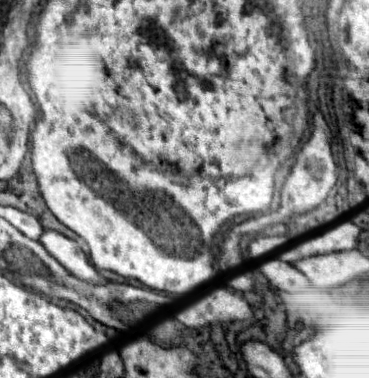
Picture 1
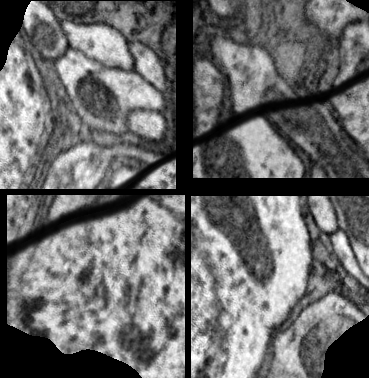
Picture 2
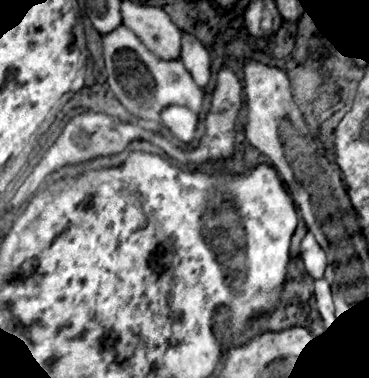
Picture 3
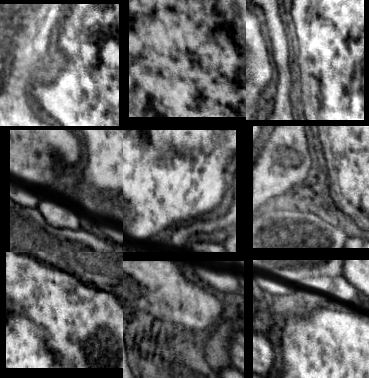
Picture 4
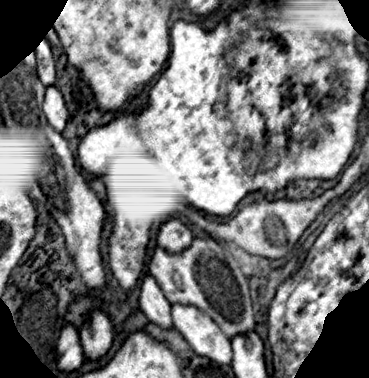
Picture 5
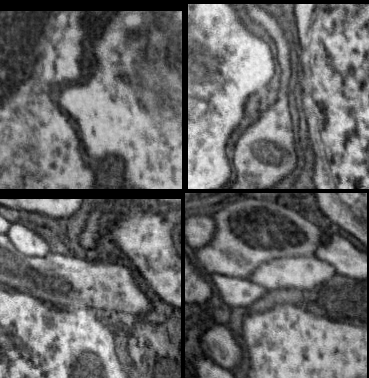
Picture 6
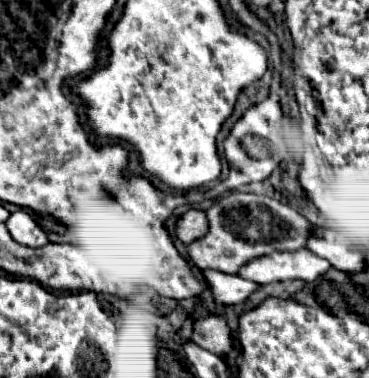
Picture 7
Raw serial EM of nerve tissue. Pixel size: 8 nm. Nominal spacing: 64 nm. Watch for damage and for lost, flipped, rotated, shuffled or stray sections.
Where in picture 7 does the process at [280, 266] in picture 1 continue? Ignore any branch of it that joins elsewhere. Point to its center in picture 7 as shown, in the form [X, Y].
[226, 289]

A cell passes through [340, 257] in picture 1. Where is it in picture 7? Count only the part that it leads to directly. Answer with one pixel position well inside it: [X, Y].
[304, 265]

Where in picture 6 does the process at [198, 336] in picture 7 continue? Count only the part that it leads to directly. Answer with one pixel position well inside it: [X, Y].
[218, 342]

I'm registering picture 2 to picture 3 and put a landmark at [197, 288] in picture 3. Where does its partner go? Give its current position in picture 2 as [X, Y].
[224, 277]

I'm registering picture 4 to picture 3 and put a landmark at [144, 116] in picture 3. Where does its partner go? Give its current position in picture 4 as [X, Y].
[268, 222]

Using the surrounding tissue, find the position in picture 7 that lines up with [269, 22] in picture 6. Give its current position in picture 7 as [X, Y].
[266, 18]

